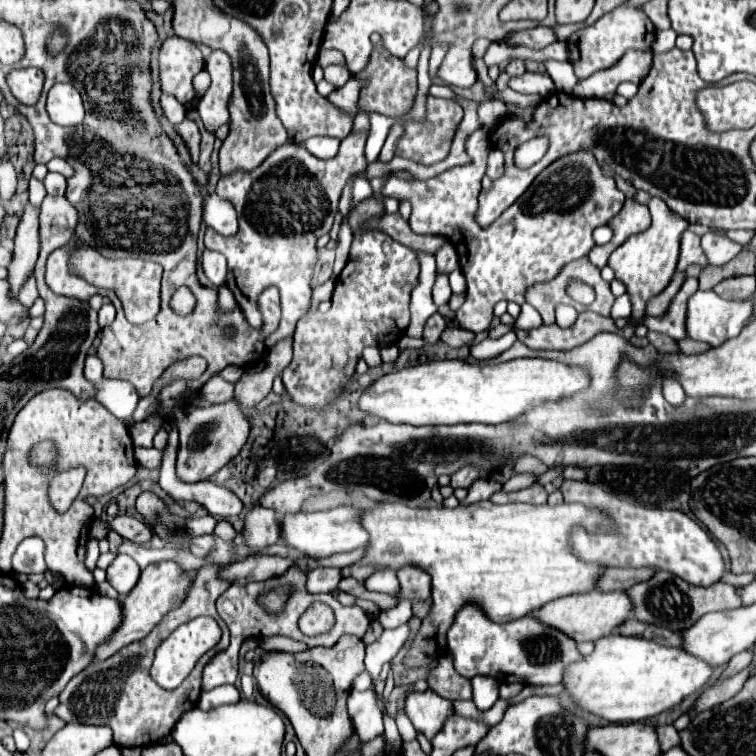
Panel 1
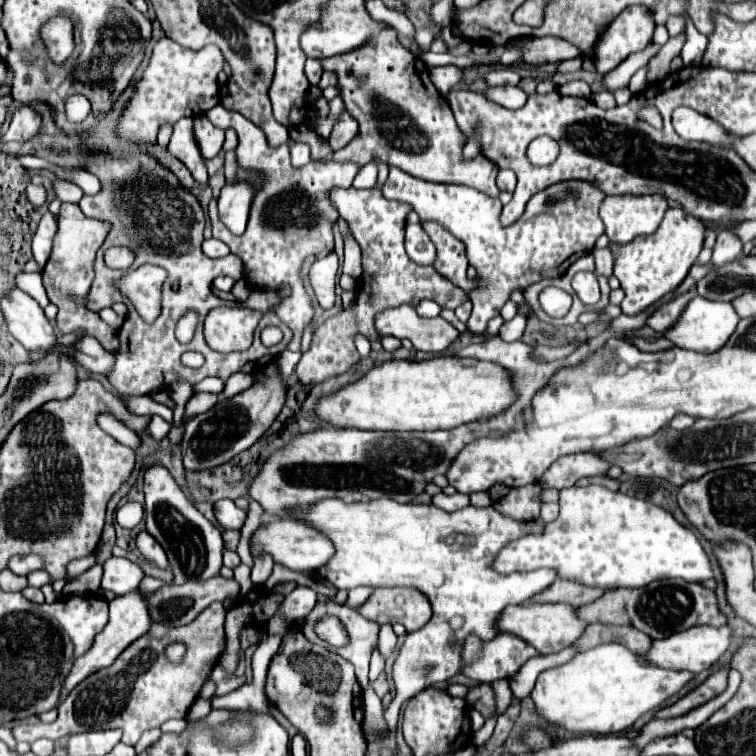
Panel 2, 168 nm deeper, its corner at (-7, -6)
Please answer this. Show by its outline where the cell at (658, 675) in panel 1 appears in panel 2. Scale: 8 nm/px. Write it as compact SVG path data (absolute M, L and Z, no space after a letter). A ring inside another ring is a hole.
M603 644L585 652L577 652L569 662L541 672L531 692L531 700L535 702L537 714L553 726L561 726L569 732L579 734L617 734L627 730L645 712L659 708L669 696L679 692L681 686L685 686L691 678L693 678L691 672L673 672L659 670L655 666L643 666L639 662L639 656L621 644Z

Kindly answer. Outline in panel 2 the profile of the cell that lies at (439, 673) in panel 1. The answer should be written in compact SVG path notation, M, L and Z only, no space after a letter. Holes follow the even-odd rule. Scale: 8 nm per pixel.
M491 684L471 686L471 690L469 690L465 700L467 700L467 704L475 706L475 710L481 712L485 720L495 716L495 692L491 690Z

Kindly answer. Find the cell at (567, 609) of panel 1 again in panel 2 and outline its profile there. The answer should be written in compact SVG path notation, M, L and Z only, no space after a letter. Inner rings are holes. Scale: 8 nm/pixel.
M525 604L525 606L507 606L503 614L495 620L497 634L515 634L523 642L531 644L539 654L553 654L571 646L585 630L587 622L575 614L575 608L569 604Z

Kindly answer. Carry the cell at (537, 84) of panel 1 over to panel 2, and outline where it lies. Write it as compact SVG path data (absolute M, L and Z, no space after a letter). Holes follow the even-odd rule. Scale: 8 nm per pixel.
M493 86L483 92L489 102L495 102L507 110L517 110L525 104L527 94L517 86Z

